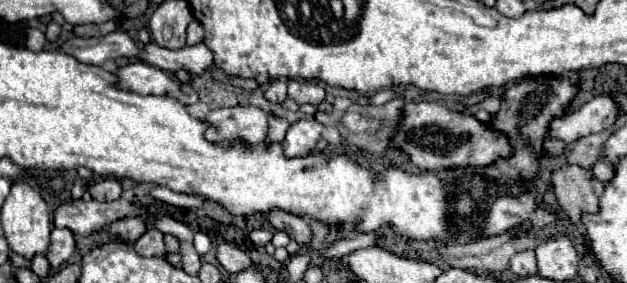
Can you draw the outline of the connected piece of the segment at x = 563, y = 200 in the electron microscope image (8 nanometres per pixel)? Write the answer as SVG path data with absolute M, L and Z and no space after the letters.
M566 165L552 171L552 187L562 211L570 217L578 231L584 233L580 215L598 211L598 201L604 193L604 183L594 179L590 169L584 169L580 165Z

